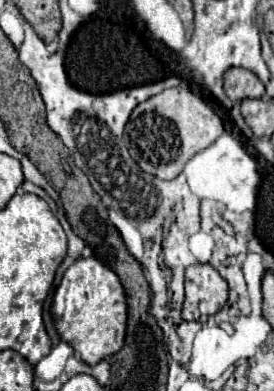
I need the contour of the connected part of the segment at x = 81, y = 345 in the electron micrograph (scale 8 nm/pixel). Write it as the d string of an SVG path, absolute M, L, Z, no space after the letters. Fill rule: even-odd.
M78 258L64 272L64 278L54 292L52 318L54 318L54 326L56 326L60 340L70 344L74 348L76 356L84 364L96 366L100 360L112 356L114 352L118 352L122 348L124 334L126 334L126 296L124 296L122 284L118 282L118 276L110 268L102 266L102 262L98 262L96 258Z

